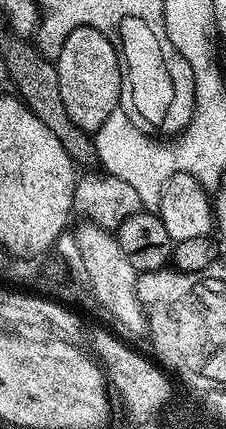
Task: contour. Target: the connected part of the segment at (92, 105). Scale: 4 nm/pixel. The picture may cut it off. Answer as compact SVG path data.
M80 26L64 38L64 46L56 58L58 77L60 78L60 98L64 98L64 110L68 110L68 118L80 126L80 130L91 134L98 133L109 118L109 115L120 108L118 99L124 96L124 69L119 49L100 30L92 26Z

